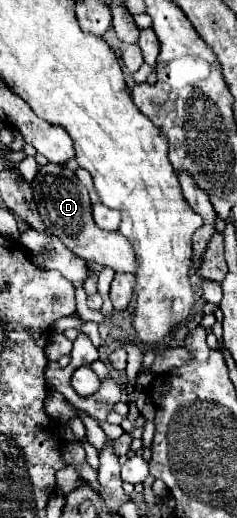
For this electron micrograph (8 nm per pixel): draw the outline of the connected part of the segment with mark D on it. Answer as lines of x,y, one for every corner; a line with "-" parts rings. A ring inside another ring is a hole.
47,164
41,166
35,180
31,182
33,198
39,208
39,214
51,234
57,234
59,240
79,258
97,262
101,266
109,266
115,272
137,272
137,260
133,254
133,246
129,246
129,240
123,238
119,232
105,232
101,230
93,216
91,216
91,200
87,194
87,188
79,182
75,172
61,168
59,164

